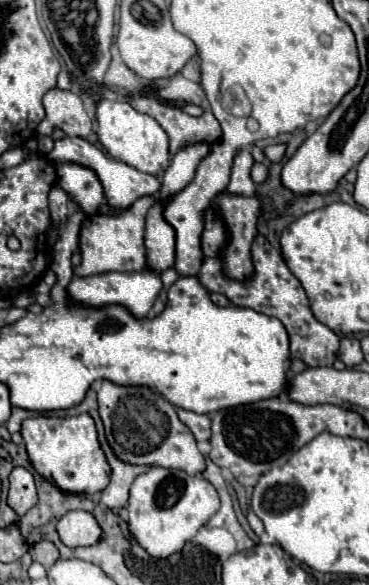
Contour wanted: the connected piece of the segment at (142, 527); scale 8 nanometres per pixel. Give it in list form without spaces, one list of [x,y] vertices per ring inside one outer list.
[[[153,466],[149,472],[135,478],[129,492],[129,532],[153,558],[165,558],[179,552],[201,526],[217,512],[219,496],[213,484],[201,476],[189,476],[183,470],[167,470]]]

